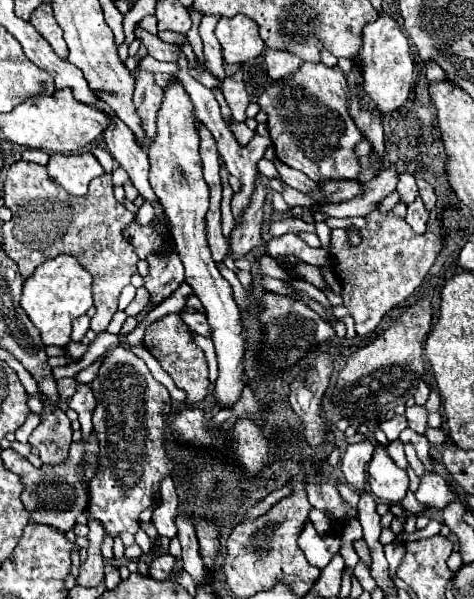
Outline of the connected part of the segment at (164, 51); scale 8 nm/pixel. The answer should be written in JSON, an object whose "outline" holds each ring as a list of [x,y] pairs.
{"outline":[[[139,25],[134,30],[136,38],[139,38],[145,45],[148,54],[161,62],[176,63],[181,52],[181,47],[161,41],[157,35],[150,34]]]}

